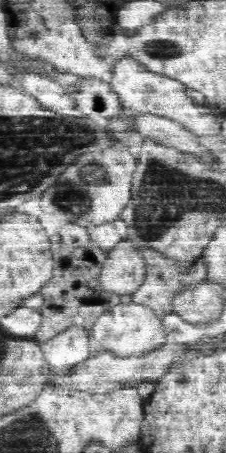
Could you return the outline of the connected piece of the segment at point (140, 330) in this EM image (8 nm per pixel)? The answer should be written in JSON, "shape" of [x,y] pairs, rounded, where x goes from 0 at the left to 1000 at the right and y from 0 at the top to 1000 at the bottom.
{"shape":[[[588,664],[575,671],[522,671],[496,675],[487,684],[460,684],[416,711],[407,742],[425,755],[451,759],[460,773],[487,773],[522,786],[584,786],[593,781],[611,786],[611,781],[681,773],[690,764],[708,764],[735,753],[712,706],[690,702],[673,682]]]}

